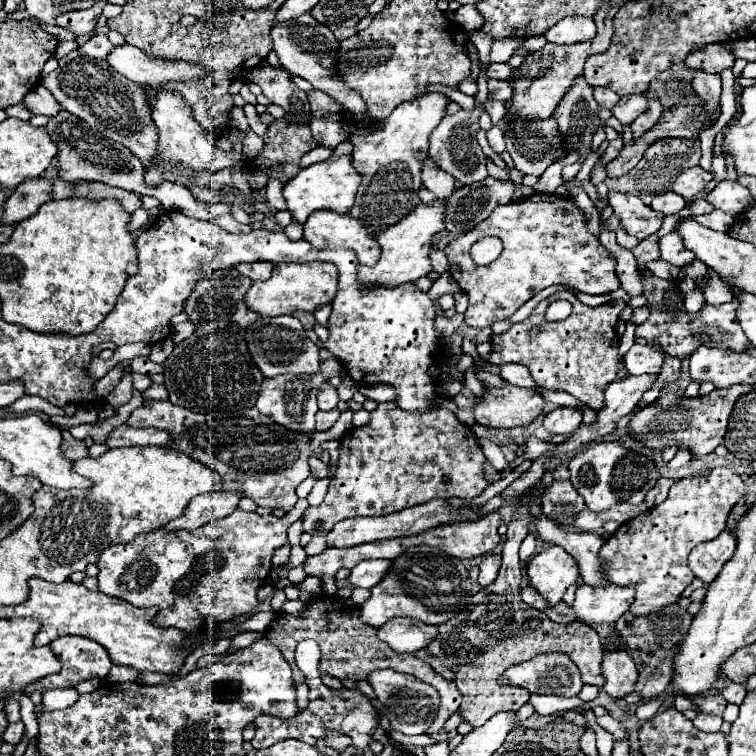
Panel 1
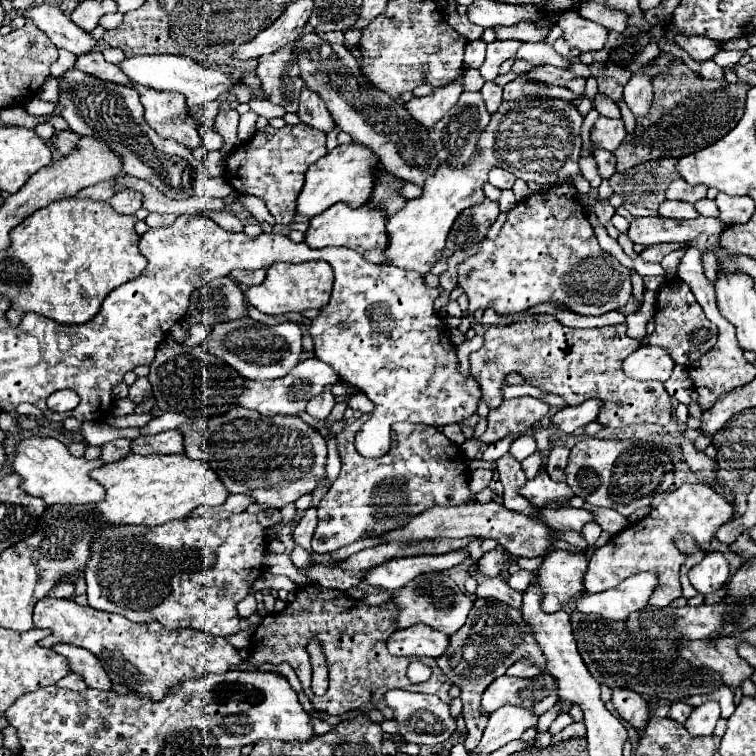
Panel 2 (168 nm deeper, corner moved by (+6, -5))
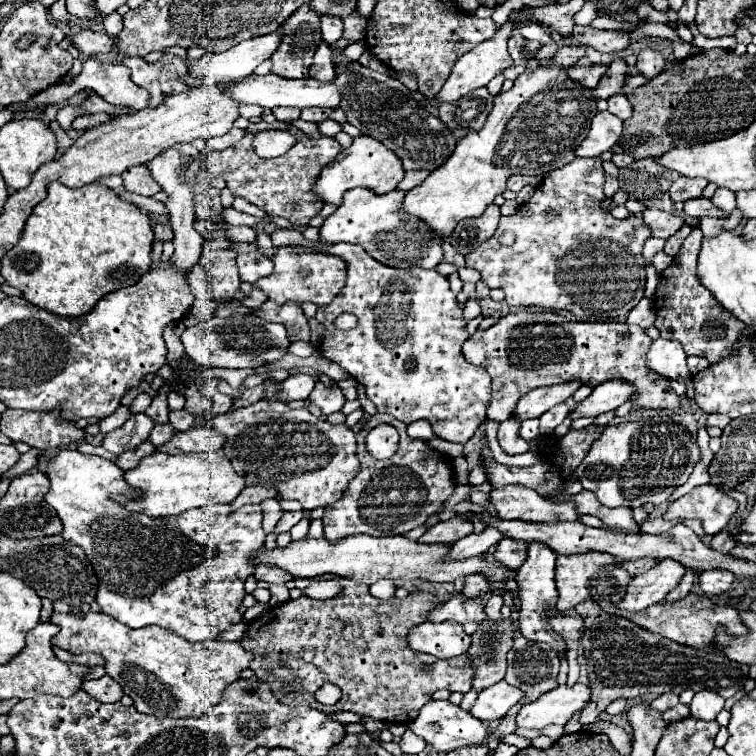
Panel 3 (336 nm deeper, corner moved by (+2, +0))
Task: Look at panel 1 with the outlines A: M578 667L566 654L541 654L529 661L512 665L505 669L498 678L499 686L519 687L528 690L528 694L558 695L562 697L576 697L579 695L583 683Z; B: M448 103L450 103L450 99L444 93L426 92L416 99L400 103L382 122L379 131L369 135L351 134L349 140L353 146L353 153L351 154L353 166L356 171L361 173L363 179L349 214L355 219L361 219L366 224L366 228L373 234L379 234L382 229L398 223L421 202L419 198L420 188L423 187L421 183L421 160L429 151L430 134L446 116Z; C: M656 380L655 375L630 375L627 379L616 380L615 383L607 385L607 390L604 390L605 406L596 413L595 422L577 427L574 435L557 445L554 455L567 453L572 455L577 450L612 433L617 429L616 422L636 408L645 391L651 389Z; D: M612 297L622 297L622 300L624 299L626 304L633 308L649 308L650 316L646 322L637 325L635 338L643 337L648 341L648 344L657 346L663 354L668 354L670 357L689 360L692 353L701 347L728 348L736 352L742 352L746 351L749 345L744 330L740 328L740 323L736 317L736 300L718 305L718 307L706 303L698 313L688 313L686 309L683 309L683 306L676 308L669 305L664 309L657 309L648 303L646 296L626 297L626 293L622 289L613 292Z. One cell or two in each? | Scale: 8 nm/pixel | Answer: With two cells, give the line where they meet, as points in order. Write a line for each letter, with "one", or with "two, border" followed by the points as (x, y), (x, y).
A: one
B: one
C: one
D: one

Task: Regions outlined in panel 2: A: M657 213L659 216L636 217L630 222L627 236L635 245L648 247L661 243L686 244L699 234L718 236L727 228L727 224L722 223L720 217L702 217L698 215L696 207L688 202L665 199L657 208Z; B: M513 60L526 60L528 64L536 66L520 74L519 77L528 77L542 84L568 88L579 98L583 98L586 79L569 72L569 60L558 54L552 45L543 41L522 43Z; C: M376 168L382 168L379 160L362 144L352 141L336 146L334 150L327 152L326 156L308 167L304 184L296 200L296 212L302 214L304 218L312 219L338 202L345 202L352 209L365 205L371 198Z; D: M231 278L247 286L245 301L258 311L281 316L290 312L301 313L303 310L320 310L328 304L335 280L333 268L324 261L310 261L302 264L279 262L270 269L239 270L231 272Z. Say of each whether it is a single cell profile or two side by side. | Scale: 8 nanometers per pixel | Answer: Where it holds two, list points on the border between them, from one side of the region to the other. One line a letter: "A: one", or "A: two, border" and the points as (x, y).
A: two, border (698, 215), (693, 218), (659, 216)
B: two, border (536, 66), (550, 64), (567, 69)
C: one
D: two, border (266, 269), (265, 277), (260, 283), (247, 287)

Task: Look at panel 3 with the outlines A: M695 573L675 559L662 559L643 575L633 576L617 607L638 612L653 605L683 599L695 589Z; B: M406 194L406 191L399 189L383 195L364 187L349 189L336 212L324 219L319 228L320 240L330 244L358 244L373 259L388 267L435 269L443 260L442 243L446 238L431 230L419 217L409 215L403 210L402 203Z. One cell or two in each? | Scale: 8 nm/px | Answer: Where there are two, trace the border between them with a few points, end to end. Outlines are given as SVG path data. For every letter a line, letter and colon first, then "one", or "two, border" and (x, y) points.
A: two, border (687, 568), (679, 582), (665, 597), (665, 601)
B: one

